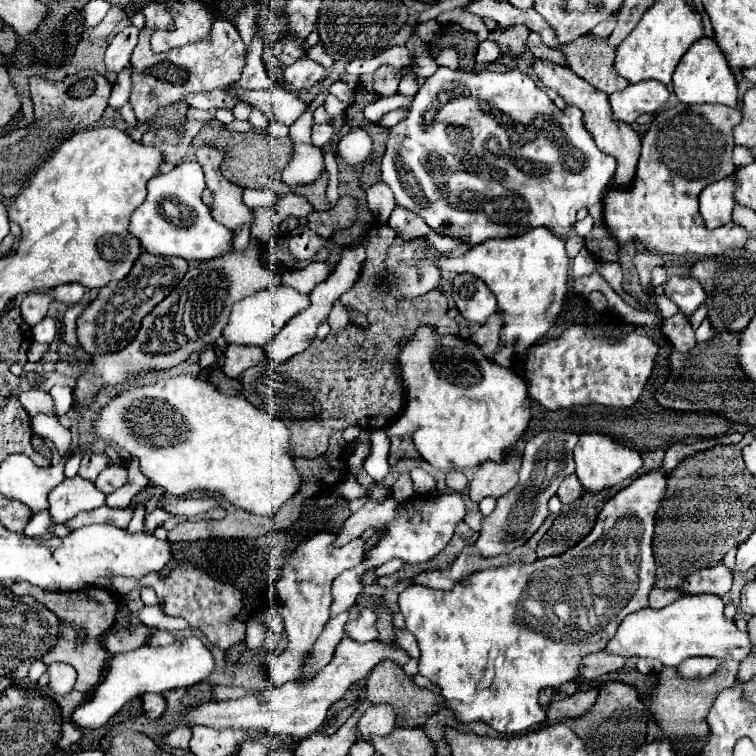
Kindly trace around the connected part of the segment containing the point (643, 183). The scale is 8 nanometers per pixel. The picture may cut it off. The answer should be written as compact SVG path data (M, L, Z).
M676 104L660 112L648 132L642 138L642 156L638 162L636 178L628 190L622 190L622 194L616 194L616 190L610 190L604 198L604 222L608 230L618 238L620 246L626 246L628 242L640 242L646 250L656 252L670 252L670 254L692 254L692 256L716 256L732 246L744 246L748 232L732 222L708 230L702 222L702 216L698 212L698 194L712 182L726 178L726 174L732 174L736 170L732 162L732 150L734 150L734 138L732 130L742 120L742 114L738 108L728 108L722 104L698 104L698 106L686 106Z

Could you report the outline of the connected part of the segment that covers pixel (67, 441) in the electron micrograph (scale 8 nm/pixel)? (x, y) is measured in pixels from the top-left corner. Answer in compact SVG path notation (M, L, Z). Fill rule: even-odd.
M37 414L31 418L34 435L49 439L60 453L68 453L71 445L71 433L54 416Z

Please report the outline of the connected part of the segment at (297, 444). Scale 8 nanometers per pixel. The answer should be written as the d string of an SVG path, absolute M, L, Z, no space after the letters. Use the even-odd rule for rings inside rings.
M380 224L376 228L376 234L364 242L366 248L366 262L362 276L356 280L350 292L342 296L342 304L346 308L354 308L358 312L366 314L368 328L362 328L354 322L350 322L340 332L330 332L324 340L314 338L308 350L296 354L282 366L272 366L268 360L260 362L258 366L248 368L242 374L242 386L244 386L244 398L256 406L256 402L264 402L264 408L278 418L284 420L284 424L292 430L292 452L294 456L302 458L318 458L328 450L328 438L336 430L346 430L348 426L362 426L366 430L380 430L386 428L402 410L404 404L404 380L398 366L398 354L400 346L410 340L416 334L418 326L436 326L436 332L440 336L458 336L458 324L448 318L448 300L438 286L438 290L430 290L428 294L420 298L396 298L390 296L388 290L388 268L386 268L386 252L390 242L394 240L394 230L390 226Z

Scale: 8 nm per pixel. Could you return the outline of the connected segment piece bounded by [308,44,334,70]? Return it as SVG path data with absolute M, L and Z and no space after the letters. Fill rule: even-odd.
M320 44L312 46L312 48L308 50L308 56L310 56L314 62L318 62L320 66L324 66L326 70L330 70L330 68L332 68L332 64L334 64L334 60L324 52L324 48L322 48Z

